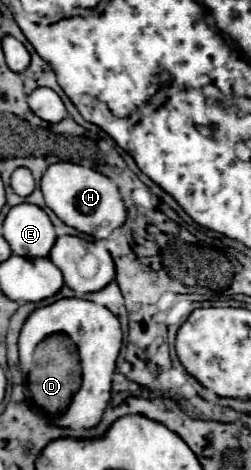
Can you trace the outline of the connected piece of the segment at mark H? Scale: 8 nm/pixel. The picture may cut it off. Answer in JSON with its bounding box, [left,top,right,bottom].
[41,162,127,240]

